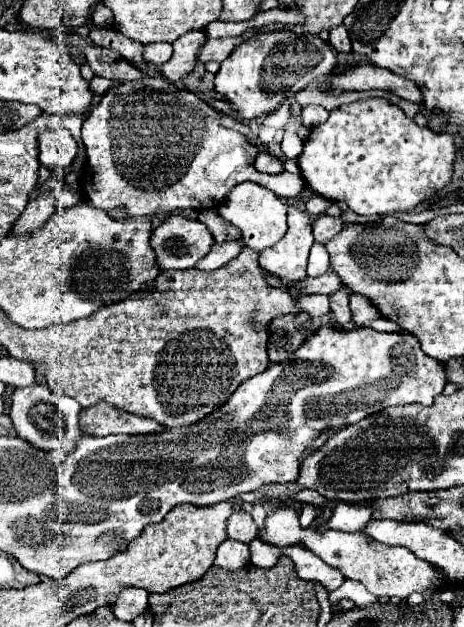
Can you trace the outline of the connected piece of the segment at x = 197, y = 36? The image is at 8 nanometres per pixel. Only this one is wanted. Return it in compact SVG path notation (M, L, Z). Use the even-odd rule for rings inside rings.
M194 30L188 34L182 34L174 41L174 52L171 59L162 65L158 65L160 74L166 76L172 82L178 82L188 72L192 72L196 64L196 52L206 42L206 34L202 30Z

